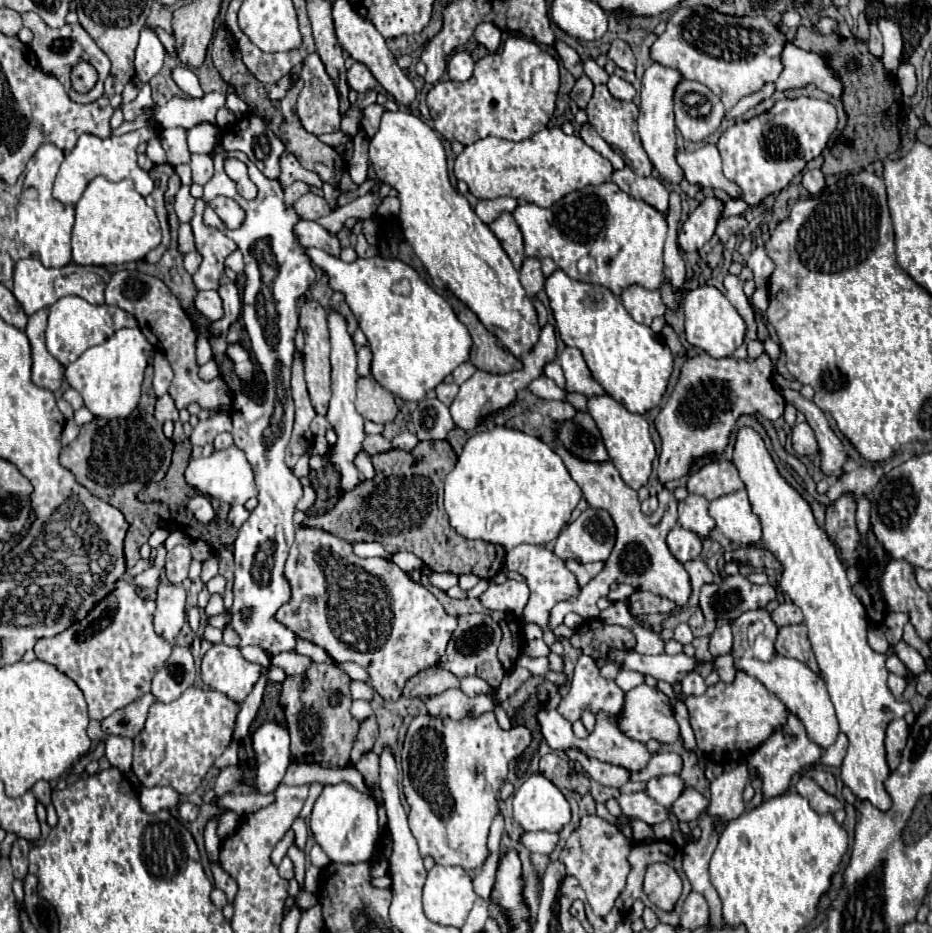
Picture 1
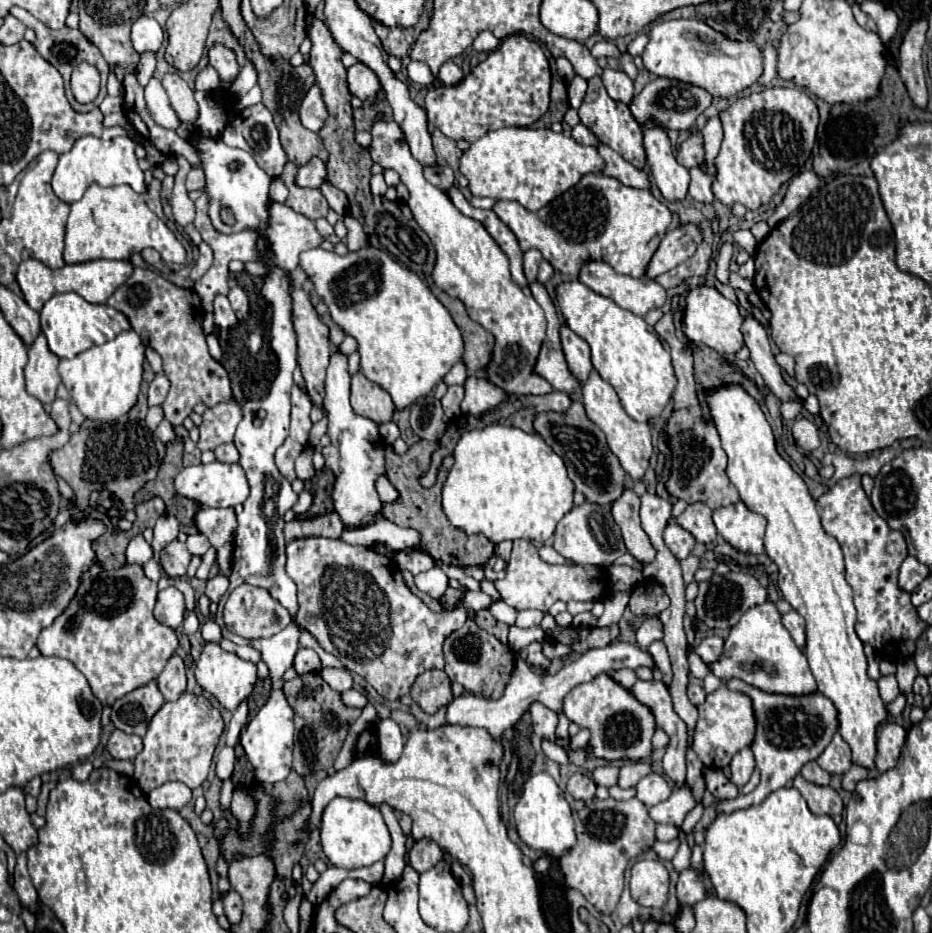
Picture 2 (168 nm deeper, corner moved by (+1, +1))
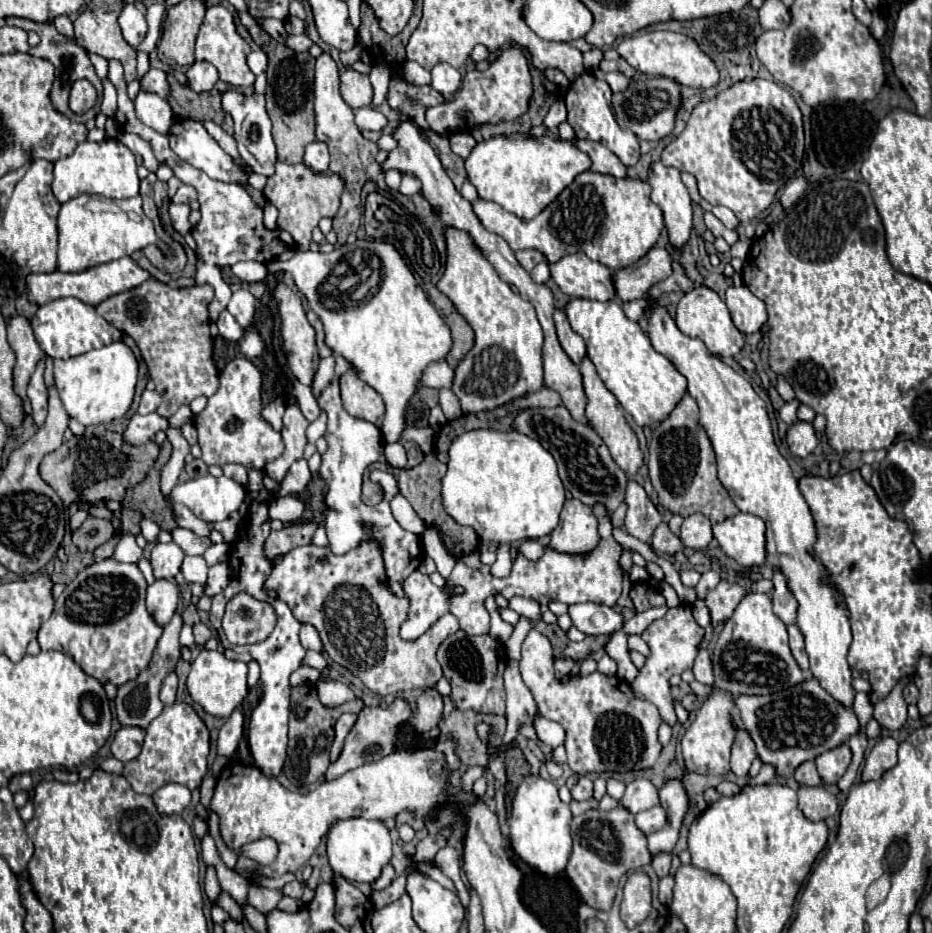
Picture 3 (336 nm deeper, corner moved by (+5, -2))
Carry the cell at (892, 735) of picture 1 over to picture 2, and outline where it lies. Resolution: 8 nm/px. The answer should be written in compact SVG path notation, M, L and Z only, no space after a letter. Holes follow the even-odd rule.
M887 722L879 734L877 740L877 758L875 758L875 770L879 774L887 772L897 764L897 758L901 754L901 748L905 744L905 730L903 726L895 722Z

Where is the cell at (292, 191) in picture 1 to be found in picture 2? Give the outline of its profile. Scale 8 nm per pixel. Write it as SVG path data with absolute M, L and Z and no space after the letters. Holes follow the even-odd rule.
M311 158L305 166L299 168L299 174L295 178L297 186L303 188L319 188L327 180L327 168L321 158Z

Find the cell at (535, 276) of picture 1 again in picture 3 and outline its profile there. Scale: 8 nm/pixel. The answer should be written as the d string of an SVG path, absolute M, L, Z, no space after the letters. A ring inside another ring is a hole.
M525 249L525 251L515 251L515 257L517 257L517 261L521 263L521 267L525 269L525 271L531 271L537 263L541 263L545 257L539 253L539 251L535 251L535 249Z

